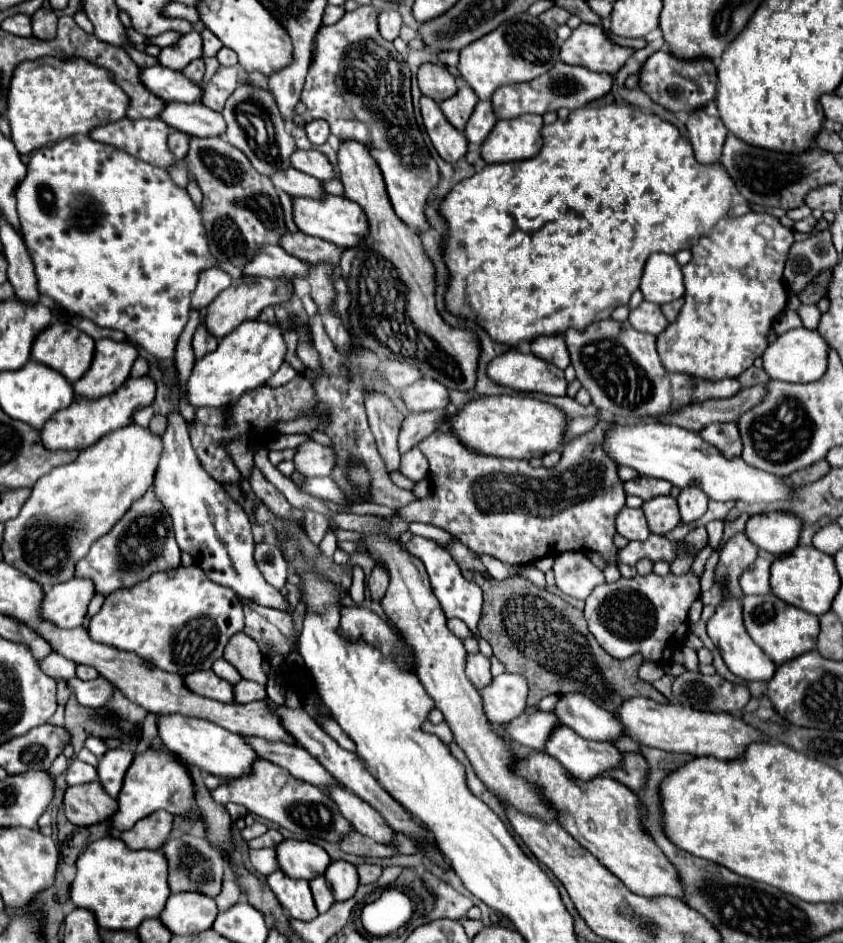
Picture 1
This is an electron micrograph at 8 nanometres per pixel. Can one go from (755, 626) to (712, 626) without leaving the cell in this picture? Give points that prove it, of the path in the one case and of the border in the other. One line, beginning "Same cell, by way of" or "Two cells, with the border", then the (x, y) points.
Two cells, with the border (741, 600), (743, 621), (748, 636), (777, 666)

